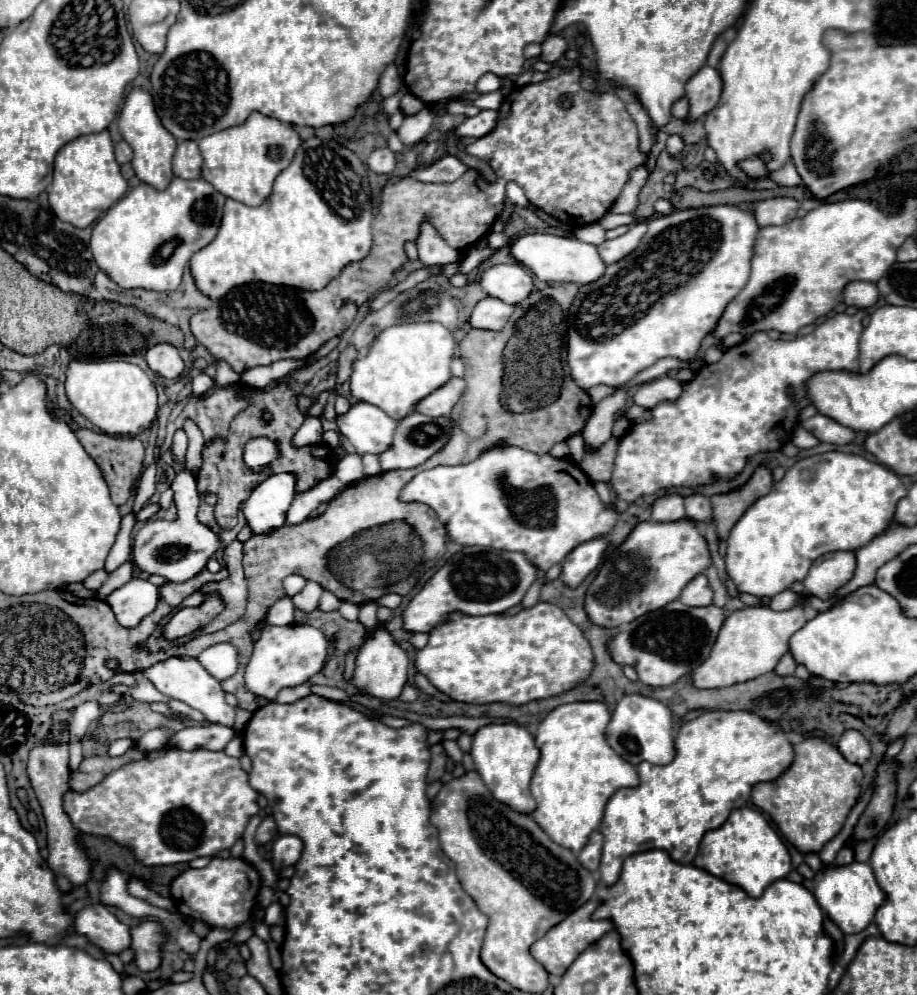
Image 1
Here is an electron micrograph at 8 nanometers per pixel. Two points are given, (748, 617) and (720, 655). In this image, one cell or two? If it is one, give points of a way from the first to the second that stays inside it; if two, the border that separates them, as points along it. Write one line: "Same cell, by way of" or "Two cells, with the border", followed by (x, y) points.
Same cell, by way of (737, 640)

